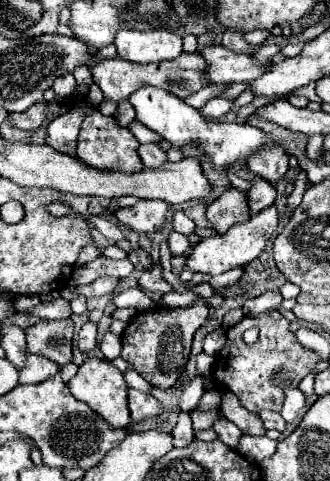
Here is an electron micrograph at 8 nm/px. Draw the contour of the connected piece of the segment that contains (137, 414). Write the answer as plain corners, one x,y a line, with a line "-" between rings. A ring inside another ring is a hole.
136,389
128,391
128,409
132,421
144,421
148,417
156,417
162,413
162,405
158,399

